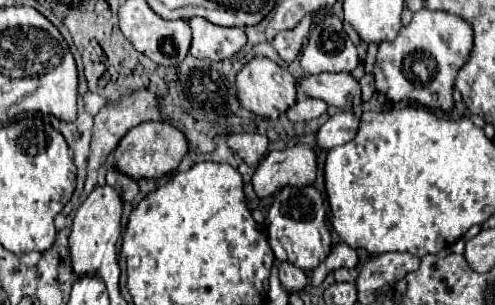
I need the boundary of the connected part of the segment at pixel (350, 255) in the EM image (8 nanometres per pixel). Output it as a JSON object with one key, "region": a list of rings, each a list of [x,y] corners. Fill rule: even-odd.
{"region":[[[339,244],[331,250],[331,254],[327,256],[325,264],[329,270],[337,270],[337,268],[357,268],[359,266],[359,256],[353,248],[349,248],[347,244]]]}

